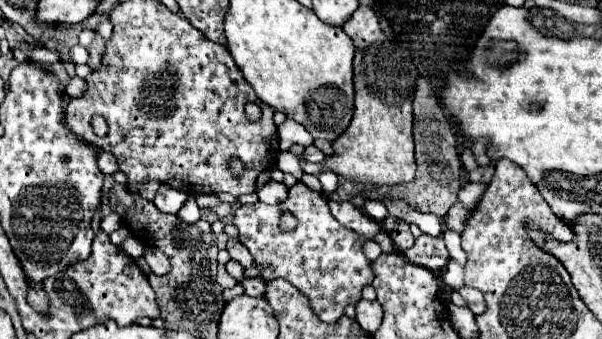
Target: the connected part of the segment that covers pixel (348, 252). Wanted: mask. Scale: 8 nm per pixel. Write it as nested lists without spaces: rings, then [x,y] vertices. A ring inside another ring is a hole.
[[[301,181],[289,189],[289,197],[279,205],[265,205],[261,201],[255,203],[255,205],[241,205],[235,211],[233,225],[239,229],[239,241],[251,251],[255,263],[257,265],[269,265],[269,269],[261,271],[261,277],[267,279],[267,281],[281,277],[281,279],[289,281],[291,285],[295,285],[309,299],[315,315],[325,323],[337,321],[345,313],[345,307],[349,303],[357,303],[361,299],[361,289],[365,285],[369,285],[371,279],[373,279],[371,261],[361,251],[361,247],[365,243],[365,237],[345,229],[343,225],[337,225],[337,219],[333,219],[333,215],[329,213],[327,201],[321,197],[321,193],[311,191]],[[283,211],[291,211],[299,221],[297,229],[291,231],[291,233],[279,229],[279,215]]]

